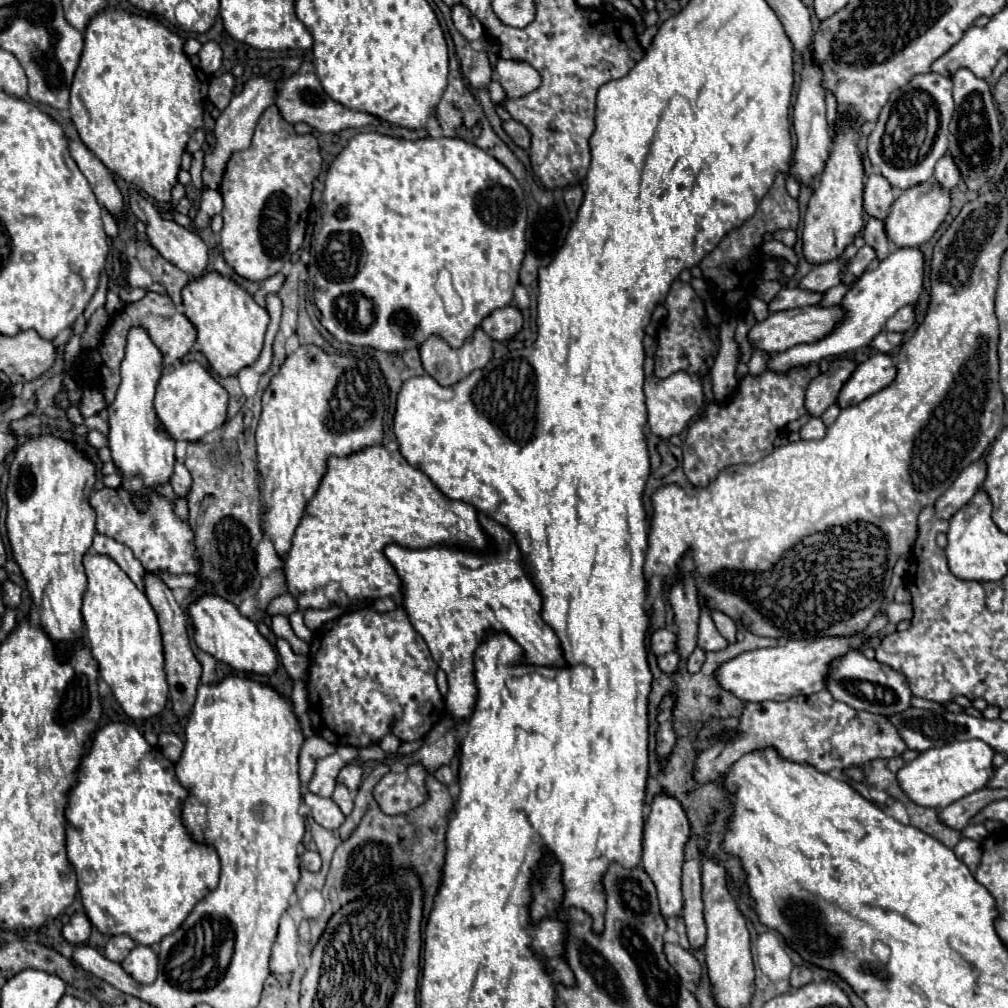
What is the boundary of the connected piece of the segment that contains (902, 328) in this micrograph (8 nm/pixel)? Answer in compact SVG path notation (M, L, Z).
M909 304L909 306L903 306L895 316L891 316L887 320L887 330L893 330L893 332L907 332L917 320L917 306L915 304Z

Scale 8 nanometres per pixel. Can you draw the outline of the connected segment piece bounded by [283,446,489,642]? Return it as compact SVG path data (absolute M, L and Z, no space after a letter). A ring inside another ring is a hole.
M369 446L369 448L363 448L359 452L353 452L349 456L331 456L327 460L327 472L325 476L321 478L321 484L315 492L315 496L309 500L309 504L305 506L305 514L301 518L301 524L297 526L295 534L293 534L293 544L291 544L291 550L287 552L287 556L283 556L283 572L285 572L285 578L287 578L287 592L295 598L297 602L297 610L289 616L289 622L291 622L291 628L295 630L295 634L309 642L311 640L311 632L305 628L303 624L303 612L307 608L313 608L313 610L329 610L333 606L353 606L353 608L359 608L359 606L365 606L365 600L377 600L377 598L385 598L385 596L397 596L399 590L401 590L401 582L399 582L399 576L395 574L393 566L385 560L383 556L383 548L387 544L401 544L405 548L429 548L429 546L437 546L437 544L459 544L459 546L465 546L465 548L471 548L471 550L483 550L487 544L489 544L489 538L483 534L479 522L477 522L477 512L471 504L467 502L461 502L461 500L453 500L453 498L447 498L437 486L433 486L433 482L419 470L419 468L413 468L403 456L399 450L395 452L389 452L385 446ZM329 582L337 582L339 586L339 592L335 598L329 598L325 594L325 588Z

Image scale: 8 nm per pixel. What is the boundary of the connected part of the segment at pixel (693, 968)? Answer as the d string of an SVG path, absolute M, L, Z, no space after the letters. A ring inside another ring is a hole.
M665 944L665 952L667 952L669 964L679 972L683 982L699 984L703 970L701 970L701 964L697 962L697 958L689 950L681 948L679 944Z

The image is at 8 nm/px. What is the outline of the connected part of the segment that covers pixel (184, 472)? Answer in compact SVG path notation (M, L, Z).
M175 462L173 476L169 478L169 484L173 486L175 494L179 494L179 496L185 496L187 494L189 486L191 486L191 474L189 474L189 470L181 462Z

